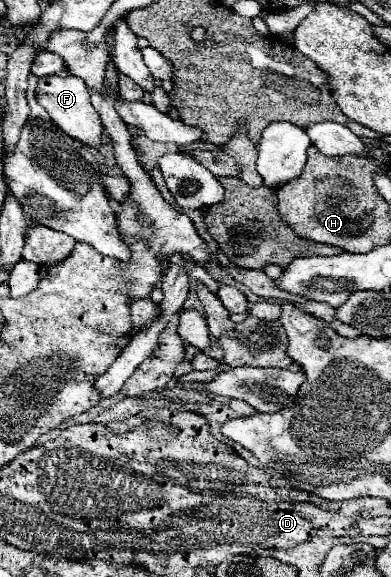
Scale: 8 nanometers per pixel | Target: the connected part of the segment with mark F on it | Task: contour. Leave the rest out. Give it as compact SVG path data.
M44 76L38 80L36 86L36 100L38 104L42 104L46 108L46 112L50 114L50 118L70 136L80 140L82 144L96 148L100 146L100 138L102 138L102 122L98 112L94 110L94 106L90 104L90 92L84 84L84 80L76 78L76 76Z

